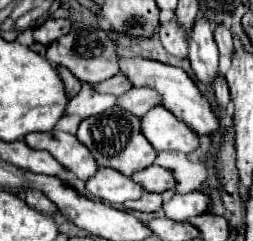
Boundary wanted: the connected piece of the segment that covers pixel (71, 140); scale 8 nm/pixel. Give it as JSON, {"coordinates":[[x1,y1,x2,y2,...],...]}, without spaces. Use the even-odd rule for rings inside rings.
{"coordinates":[[54,129,44,133,30,133,24,141,34,149,46,149,48,153,52,153,56,161,60,161,82,181,88,181,99,168,88,147,82,145,76,135]]}

